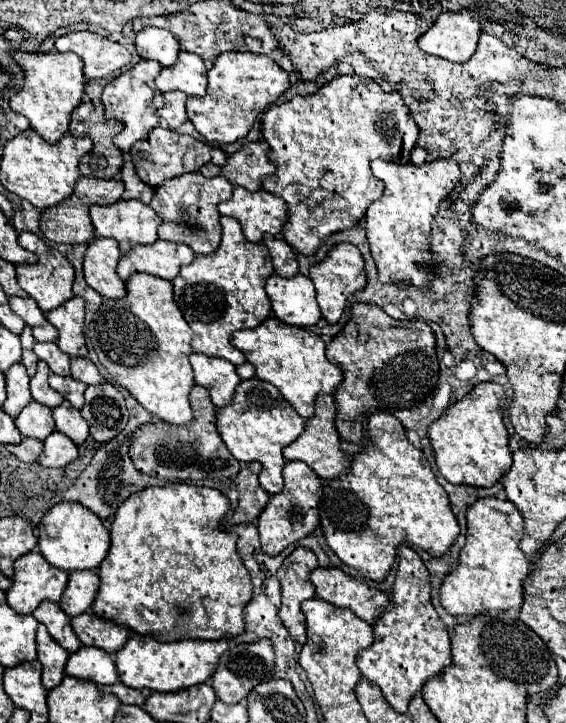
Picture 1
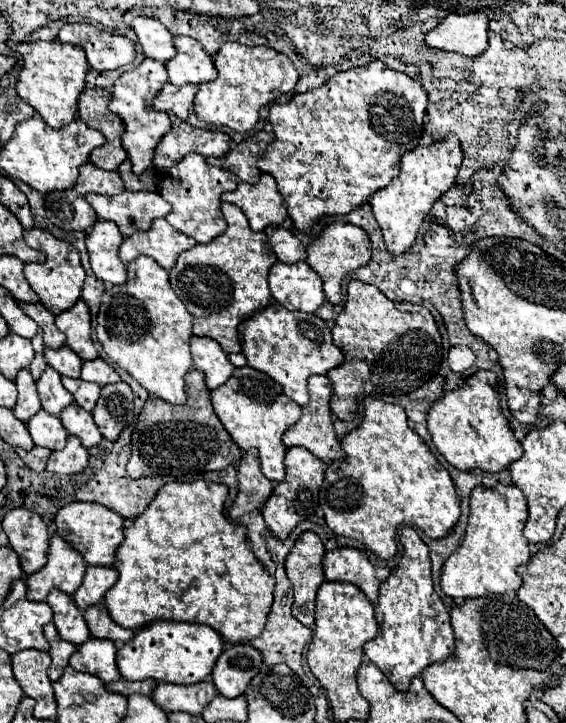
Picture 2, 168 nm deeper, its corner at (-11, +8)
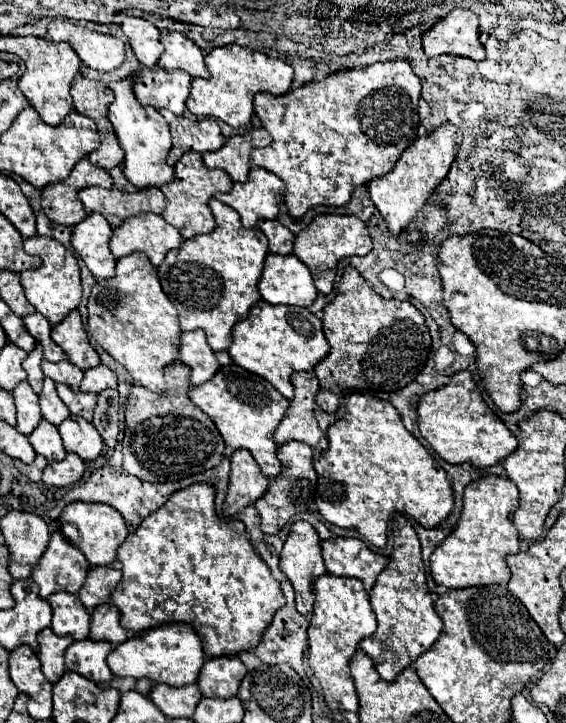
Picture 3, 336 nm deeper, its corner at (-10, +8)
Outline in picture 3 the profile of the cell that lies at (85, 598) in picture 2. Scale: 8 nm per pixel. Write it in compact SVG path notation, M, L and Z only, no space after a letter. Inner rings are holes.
M92 566L84 586L78 592L78 598L92 612L96 606L110 600L110 594L118 586L120 580L122 580L122 572L118 568Z

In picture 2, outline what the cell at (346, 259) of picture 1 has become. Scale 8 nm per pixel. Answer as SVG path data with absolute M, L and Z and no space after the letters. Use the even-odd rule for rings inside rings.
M331 222L321 236L307 246L307 264L321 276L325 296L331 304L341 304L341 282L347 274L353 274L357 268L365 266L371 260L371 244L367 240L367 234L349 222Z

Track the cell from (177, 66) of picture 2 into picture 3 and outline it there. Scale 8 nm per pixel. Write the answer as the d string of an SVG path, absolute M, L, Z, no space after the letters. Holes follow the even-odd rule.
M168 32L164 38L160 38L164 44L164 52L158 60L160 68L166 70L186 70L190 76L208 78L208 70L204 66L204 54L202 50L186 38L182 32Z

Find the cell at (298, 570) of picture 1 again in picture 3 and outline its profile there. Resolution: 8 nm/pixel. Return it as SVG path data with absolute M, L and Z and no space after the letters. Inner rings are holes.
M294 522L290 528L290 534L284 542L284 550L280 554L280 570L286 574L286 578L292 582L296 592L296 610L304 616L312 614L314 606L314 580L326 572L322 550L320 550L320 538L312 524L308 522Z

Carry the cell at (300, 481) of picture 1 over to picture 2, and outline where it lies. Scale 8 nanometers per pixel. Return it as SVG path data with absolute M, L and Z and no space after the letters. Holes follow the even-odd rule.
M299 446L287 450L285 468L287 468L285 480L275 484L271 498L263 506L265 524L273 532L273 536L279 540L285 540L299 522L311 520L315 516L317 504L319 504L319 488L325 480L325 464L319 458L315 458L311 452L307 452L305 448L299 448Z

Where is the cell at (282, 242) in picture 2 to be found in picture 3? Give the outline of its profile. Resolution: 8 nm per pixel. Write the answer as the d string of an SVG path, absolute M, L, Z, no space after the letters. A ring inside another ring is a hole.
M260 218L258 220L258 228L266 234L272 254L290 254L292 252L294 234L288 228L284 228L278 220Z

